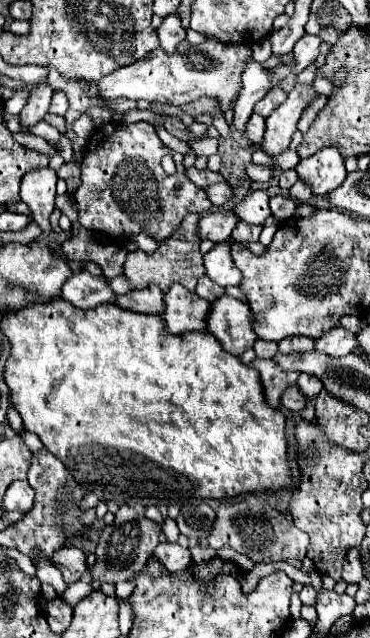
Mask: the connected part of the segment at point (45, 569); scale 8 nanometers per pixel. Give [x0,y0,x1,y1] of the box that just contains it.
[37,556,67,594]

